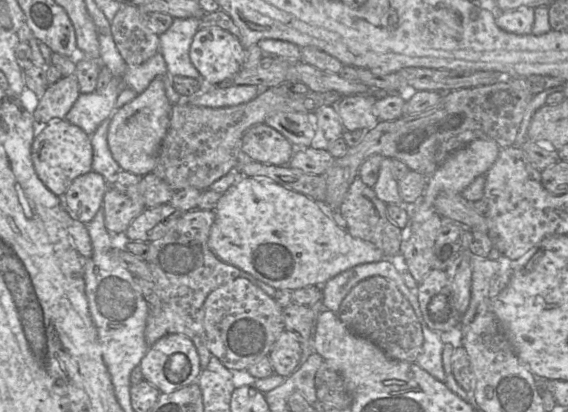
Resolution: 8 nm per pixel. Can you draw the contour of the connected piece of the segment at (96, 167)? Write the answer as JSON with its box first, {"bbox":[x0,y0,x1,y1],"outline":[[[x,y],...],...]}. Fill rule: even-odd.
{"bbox":[91,108,123,180],"outline":[[[113,108],[110,115],[99,125],[91,136],[93,148],[92,170],[101,174],[106,180],[123,171],[113,158],[107,142],[109,126],[117,110],[119,109]]]}

